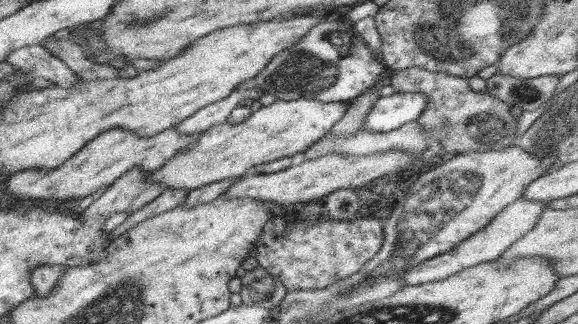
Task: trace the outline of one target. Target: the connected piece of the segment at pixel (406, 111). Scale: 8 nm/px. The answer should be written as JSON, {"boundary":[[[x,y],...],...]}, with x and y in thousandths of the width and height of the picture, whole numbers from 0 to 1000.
{"boundary":[[[694,284],[659,296],[630,367],[626,401],[654,410],[685,401],[721,370],[737,324],[739,296],[728,284]]]}

